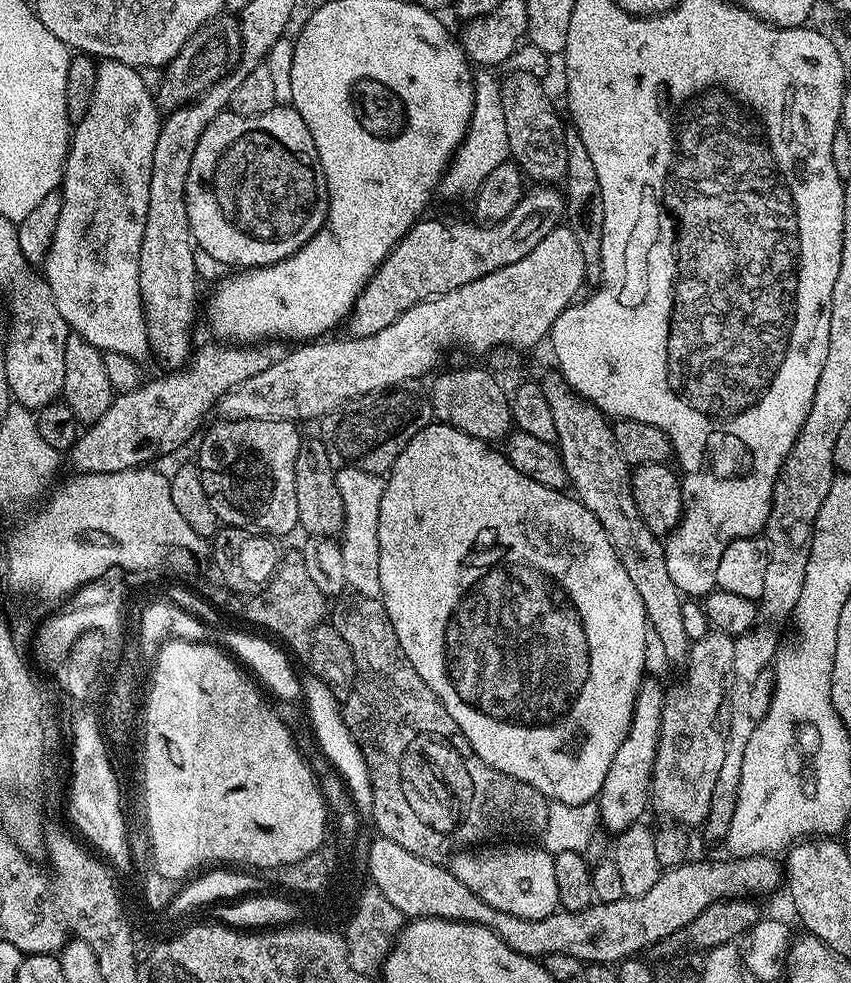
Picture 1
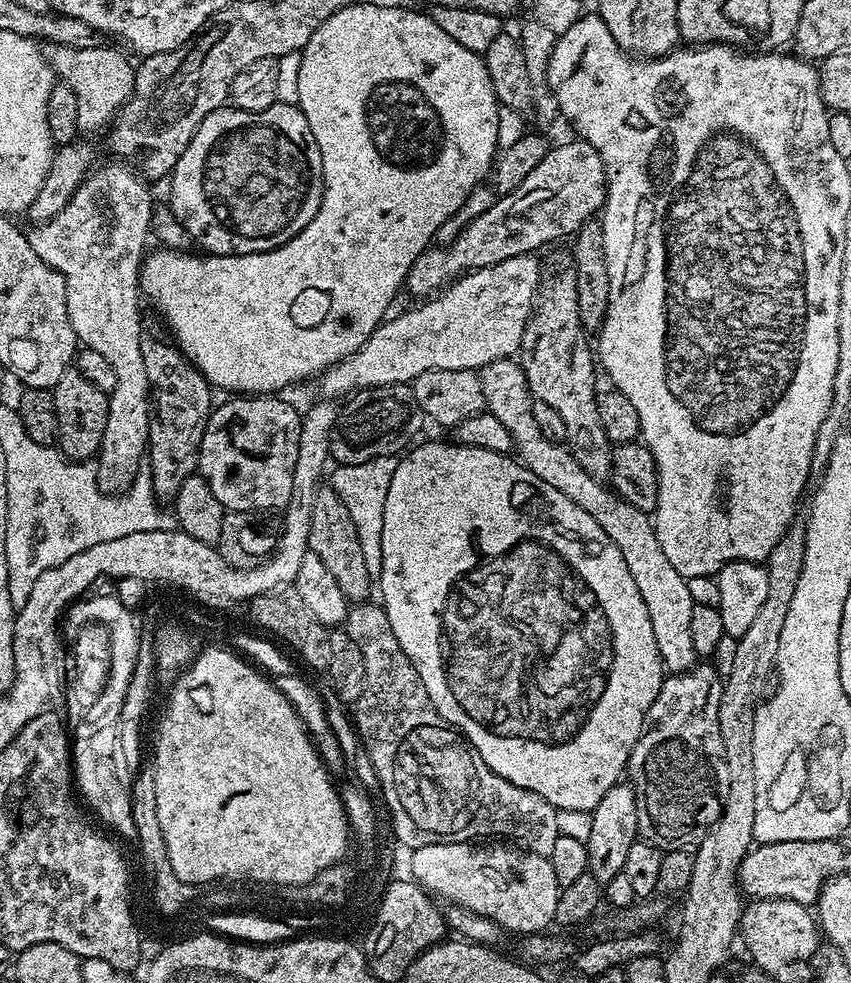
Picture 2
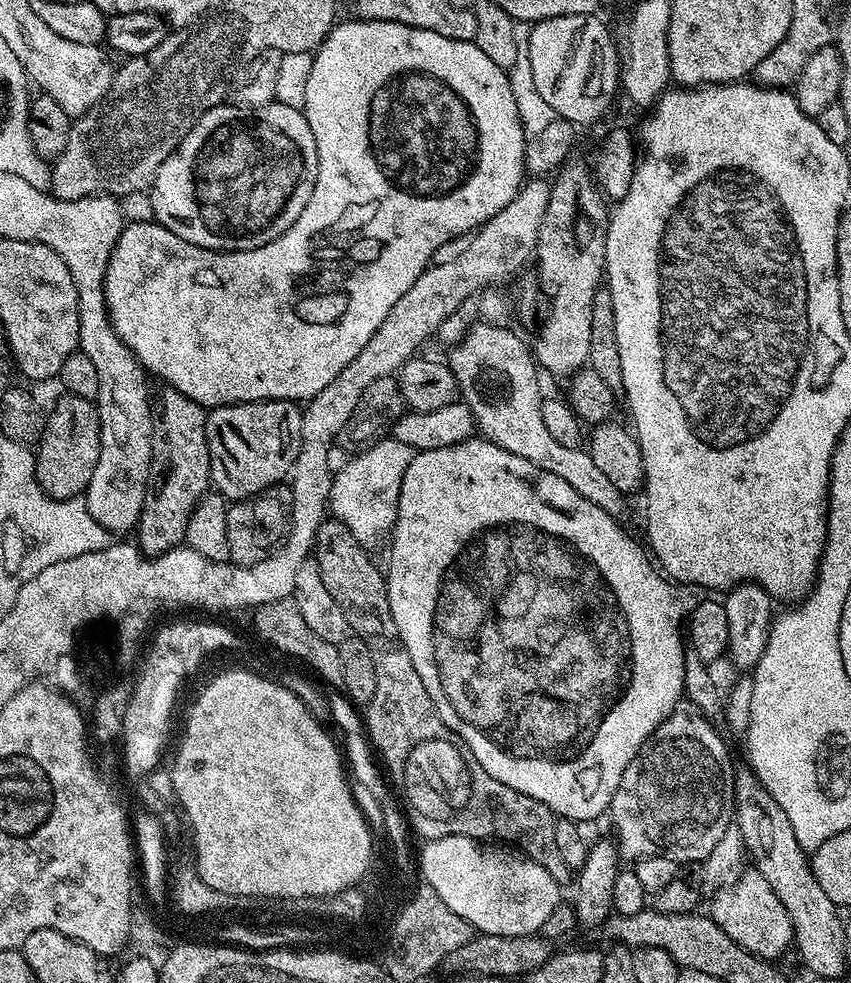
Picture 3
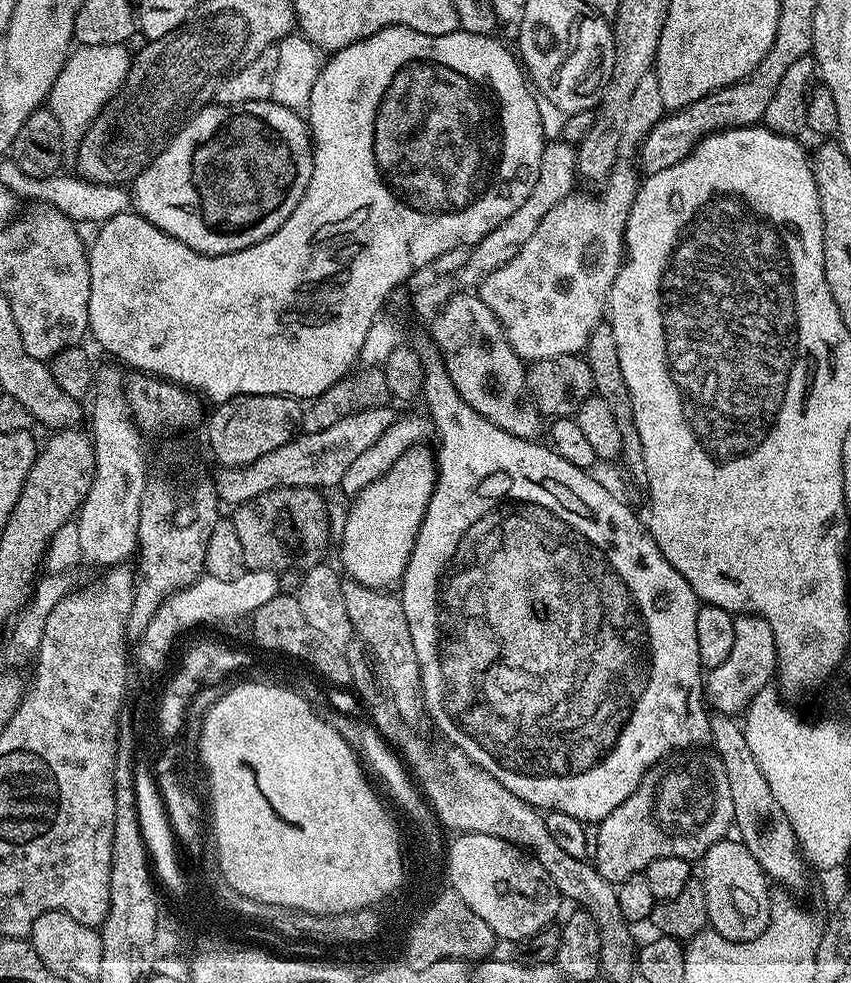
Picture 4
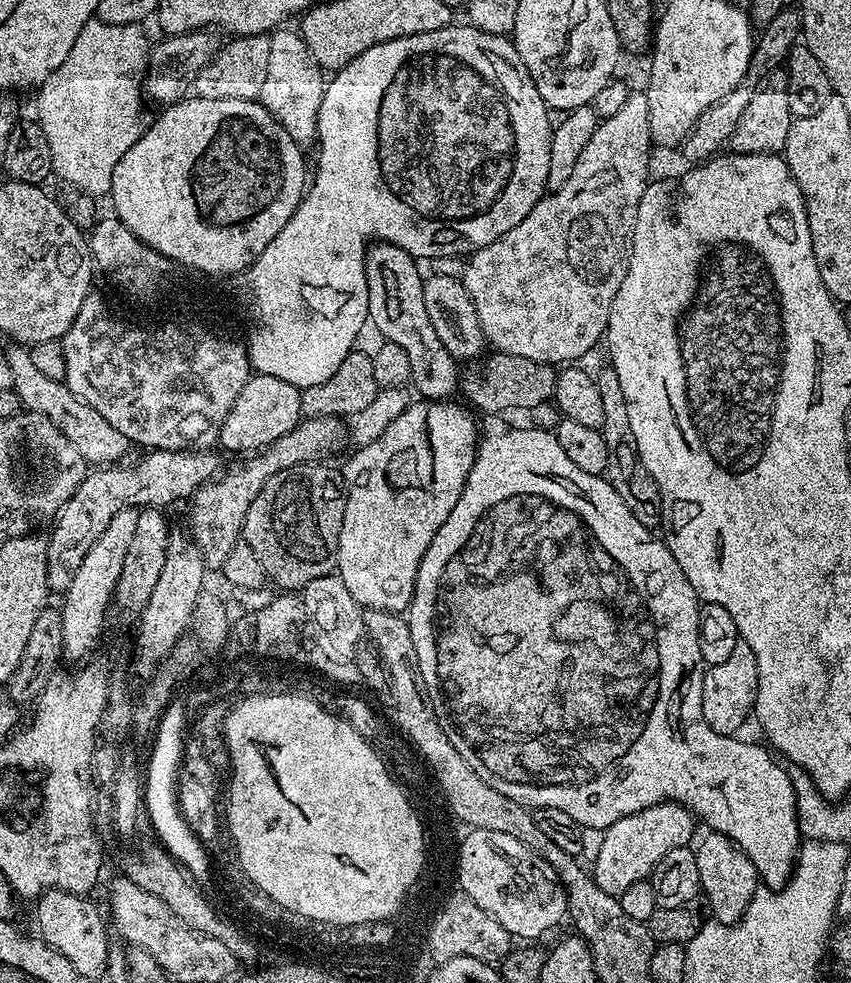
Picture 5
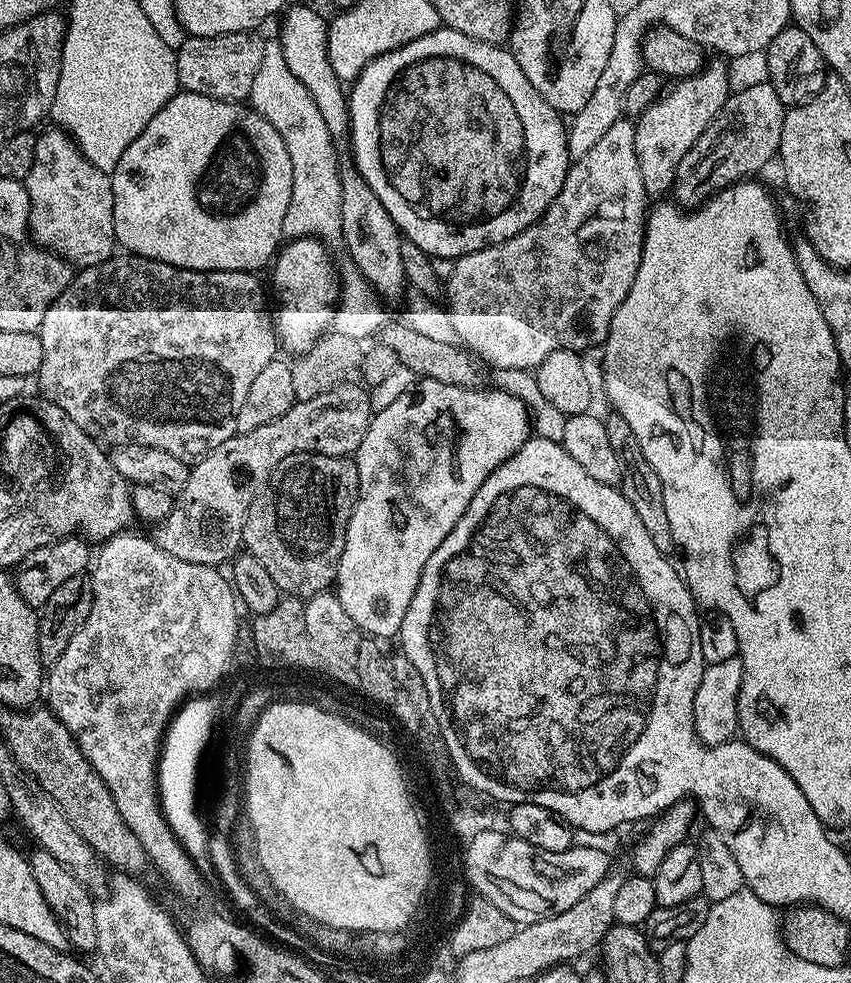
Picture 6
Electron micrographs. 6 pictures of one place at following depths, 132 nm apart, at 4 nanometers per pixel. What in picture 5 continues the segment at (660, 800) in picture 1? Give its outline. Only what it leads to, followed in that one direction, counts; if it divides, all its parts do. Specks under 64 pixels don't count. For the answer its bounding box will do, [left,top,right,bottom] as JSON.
[591,802,697,898]

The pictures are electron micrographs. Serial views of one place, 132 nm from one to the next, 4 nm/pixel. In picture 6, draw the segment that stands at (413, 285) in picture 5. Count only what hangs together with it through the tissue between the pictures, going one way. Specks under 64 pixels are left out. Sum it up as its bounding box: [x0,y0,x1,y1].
[278,2,406,301]

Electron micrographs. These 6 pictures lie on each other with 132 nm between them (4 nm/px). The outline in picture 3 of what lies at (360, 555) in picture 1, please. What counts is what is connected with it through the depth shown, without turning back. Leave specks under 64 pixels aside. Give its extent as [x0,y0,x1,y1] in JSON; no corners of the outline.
[328,438,414,550]

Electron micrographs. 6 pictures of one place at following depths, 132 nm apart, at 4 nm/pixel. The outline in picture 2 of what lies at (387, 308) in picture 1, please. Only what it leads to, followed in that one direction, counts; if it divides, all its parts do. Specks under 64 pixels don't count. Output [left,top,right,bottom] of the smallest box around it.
[406,138,608,298]

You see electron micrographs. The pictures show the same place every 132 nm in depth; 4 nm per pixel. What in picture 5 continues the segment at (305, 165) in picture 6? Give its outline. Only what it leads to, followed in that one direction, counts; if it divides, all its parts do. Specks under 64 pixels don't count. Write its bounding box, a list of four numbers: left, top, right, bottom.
[259,26,326,149]

